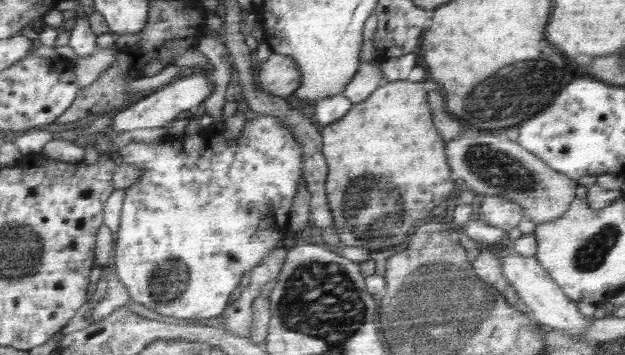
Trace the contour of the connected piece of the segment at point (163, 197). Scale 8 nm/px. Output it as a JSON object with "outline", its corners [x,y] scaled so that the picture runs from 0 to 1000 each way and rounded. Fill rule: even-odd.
{"outline":[[[416,321],[403,344],[394,344],[387,375],[374,400],[360,397],[355,377],[338,375],[330,366],[325,380],[320,372],[299,383],[275,380],[272,392],[262,389],[259,403],[235,406],[224,397],[213,397],[192,417],[189,445],[198,462],[229,470],[230,487],[218,515],[200,535],[198,566],[195,575],[192,628],[187,656],[187,696],[184,724],[178,730],[186,749],[186,775],[190,792],[205,814],[206,837],[214,851],[222,851],[227,862],[259,885],[259,890],[275,890],[280,896],[342,896],[349,885],[357,885],[362,873],[362,839],[374,823],[381,806],[387,772],[400,755],[406,758],[419,741],[434,704],[448,679],[459,679],[462,668],[462,639],[466,597],[472,580],[474,546],[478,546],[480,507],[483,496],[483,420],[477,397],[466,380],[466,355],[454,349],[437,321]]]}

